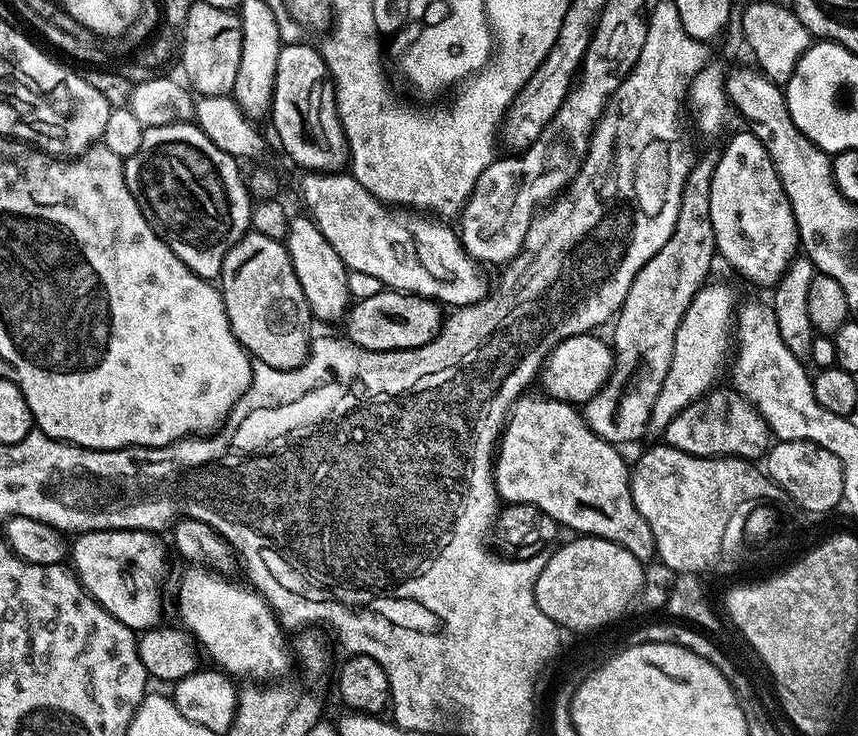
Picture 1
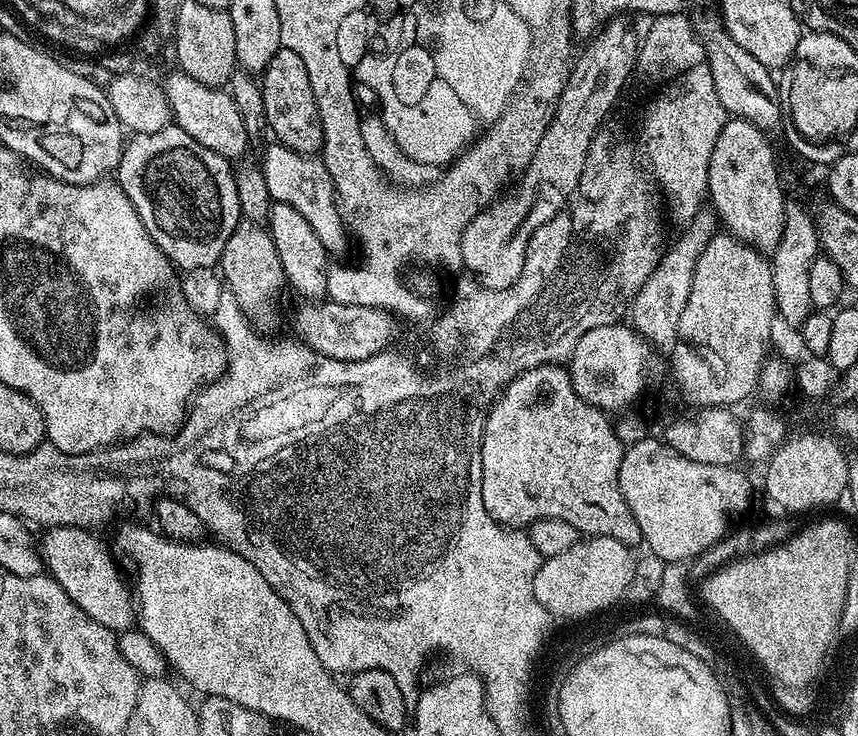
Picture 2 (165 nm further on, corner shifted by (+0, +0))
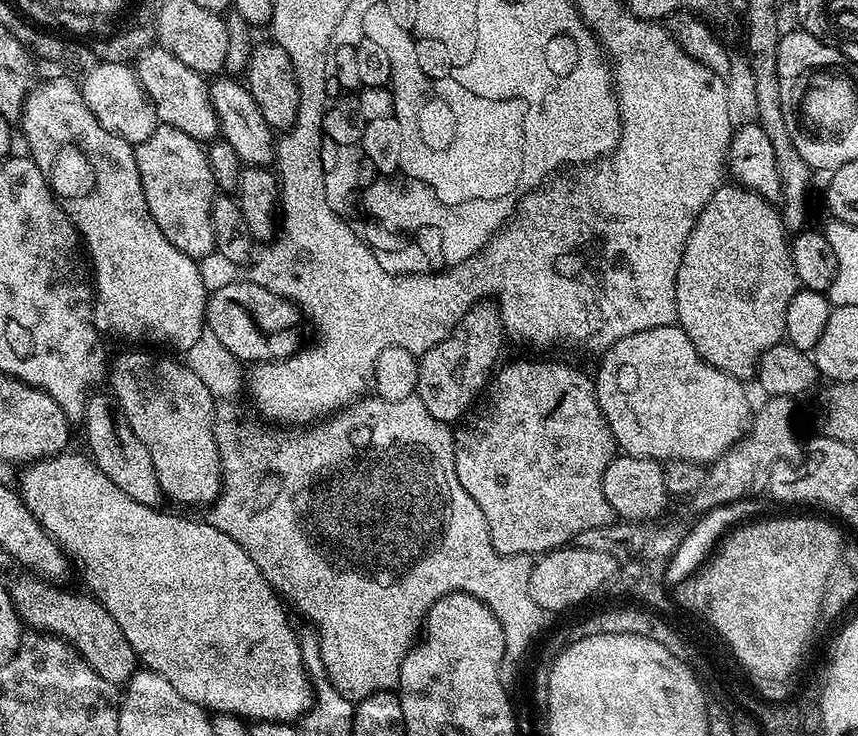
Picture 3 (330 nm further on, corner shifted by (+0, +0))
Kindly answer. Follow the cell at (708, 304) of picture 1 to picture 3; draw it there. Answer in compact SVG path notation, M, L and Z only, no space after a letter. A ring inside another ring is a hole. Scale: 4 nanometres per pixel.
M724 182L698 214L680 259L676 275L678 326L707 364L741 382L751 381L761 354L785 339L786 306L798 291L798 281L792 265L790 240L784 235L782 212L773 201L735 182Z

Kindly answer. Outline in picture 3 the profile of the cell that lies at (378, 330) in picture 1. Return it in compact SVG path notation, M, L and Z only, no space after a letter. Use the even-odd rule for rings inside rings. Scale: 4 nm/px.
M240 278L235 284L217 288L209 295L206 328L241 362L275 362L287 360L301 347L300 332L296 329L300 324L299 315L297 305L291 300L273 296L270 290Z

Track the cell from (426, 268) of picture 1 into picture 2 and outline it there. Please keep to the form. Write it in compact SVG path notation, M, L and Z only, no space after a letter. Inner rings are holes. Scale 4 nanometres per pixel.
M279 142L269 143L263 152L262 167L266 174L266 190L270 190L273 201L294 206L294 210L298 210L298 214L310 223L310 228L329 255L336 256L342 253L346 248L348 232L343 225L336 202L336 188L323 159L312 154L295 152Z

